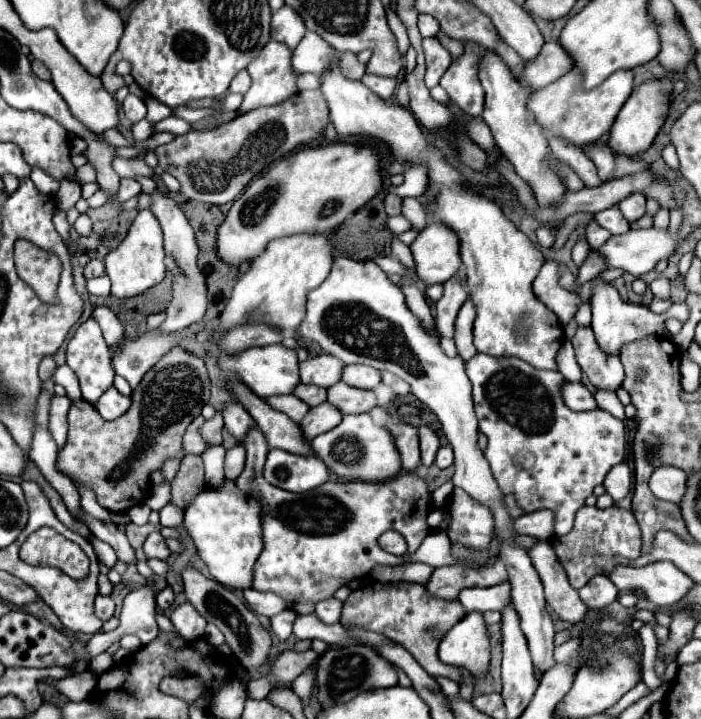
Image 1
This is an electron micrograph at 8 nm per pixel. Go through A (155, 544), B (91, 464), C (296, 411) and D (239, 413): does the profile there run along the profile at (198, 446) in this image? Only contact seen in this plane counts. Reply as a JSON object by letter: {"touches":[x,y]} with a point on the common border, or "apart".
{"A":"apart","B":{"touches":[185,432]},"C":"apart","D":"apart"}

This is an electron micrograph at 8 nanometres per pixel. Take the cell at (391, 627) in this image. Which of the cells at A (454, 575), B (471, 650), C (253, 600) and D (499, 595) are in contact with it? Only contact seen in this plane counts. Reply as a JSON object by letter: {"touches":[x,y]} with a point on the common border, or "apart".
{"A":{"touches":[437,597]},"B":{"touches":[441,640]},"C":"apart","D":{"touches":[461,606]}}

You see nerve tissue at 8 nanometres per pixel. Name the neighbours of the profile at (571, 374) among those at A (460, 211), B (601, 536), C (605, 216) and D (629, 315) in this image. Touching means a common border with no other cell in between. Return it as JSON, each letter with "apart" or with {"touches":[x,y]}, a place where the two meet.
{"A":{"touches":[556,355]},"B":"apart","C":"apart","D":"apart"}

